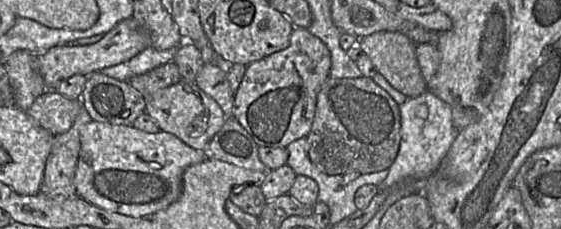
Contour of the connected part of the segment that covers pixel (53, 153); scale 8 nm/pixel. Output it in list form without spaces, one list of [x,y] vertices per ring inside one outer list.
[[[82,106],[72,127],[65,133],[54,135],[44,169],[41,192],[52,197],[76,196],[74,175],[81,148],[80,129],[92,120]]]

